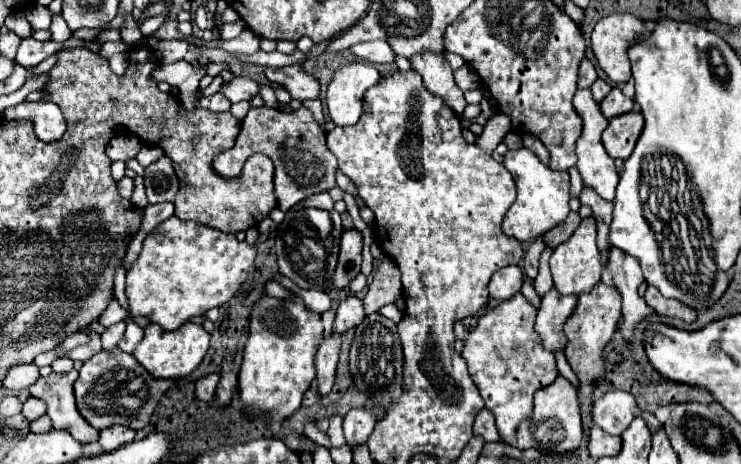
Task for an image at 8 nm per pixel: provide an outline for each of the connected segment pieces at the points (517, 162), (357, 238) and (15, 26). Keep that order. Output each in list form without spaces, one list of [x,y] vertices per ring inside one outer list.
[[[529,149],[507,151],[503,165],[515,179],[517,199],[509,207],[503,217],[503,233],[507,237],[515,237],[517,241],[531,241],[541,237],[551,227],[559,225],[569,213],[569,173],[567,171],[551,171],[547,165],[539,161],[539,157]]]
[[[357,229],[345,231],[341,237],[341,253],[339,253],[339,263],[335,269],[335,275],[331,279],[331,285],[335,289],[347,289],[349,283],[359,275],[361,269],[361,233]]]
[[[13,14],[7,16],[4,25],[18,35],[21,39],[30,37],[32,35],[32,28],[25,16],[16,17]]]

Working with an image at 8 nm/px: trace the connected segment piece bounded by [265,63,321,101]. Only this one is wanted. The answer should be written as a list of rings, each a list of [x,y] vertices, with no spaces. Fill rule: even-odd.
[[[295,63],[289,67],[265,67],[265,77],[269,79],[269,83],[277,83],[281,87],[285,87],[291,97],[303,101],[303,99],[317,99],[321,85],[317,83],[315,77],[307,75],[303,71],[303,63]]]

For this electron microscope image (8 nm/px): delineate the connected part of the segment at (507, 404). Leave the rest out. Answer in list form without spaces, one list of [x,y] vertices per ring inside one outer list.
[[[515,293],[487,311],[463,341],[461,355],[467,361],[469,375],[485,399],[485,407],[495,415],[499,435],[505,441],[511,441],[519,423],[531,415],[535,391],[551,385],[559,375],[553,353],[543,347],[535,331],[535,315],[537,309],[521,293]]]

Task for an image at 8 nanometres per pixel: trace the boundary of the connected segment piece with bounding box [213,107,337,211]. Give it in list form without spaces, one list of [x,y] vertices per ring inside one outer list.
[[[251,107],[247,117],[241,121],[241,133],[235,147],[215,157],[213,169],[223,179],[235,179],[241,175],[245,159],[249,159],[253,153],[263,153],[275,163],[275,195],[281,211],[289,211],[309,195],[331,191],[335,187],[337,157],[327,149],[325,131],[307,107],[301,107],[293,113],[269,107]]]

